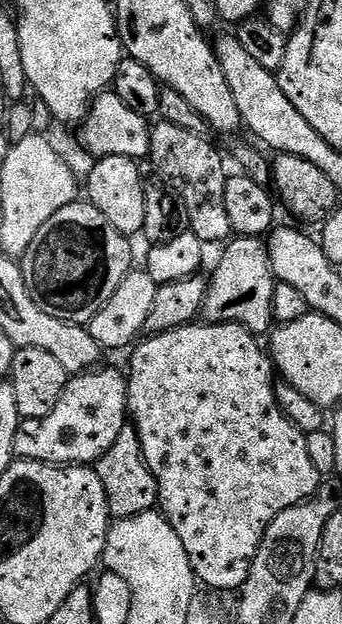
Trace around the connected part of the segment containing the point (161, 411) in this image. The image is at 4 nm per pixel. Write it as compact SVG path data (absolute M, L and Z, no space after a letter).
M194 322L179 326L175 330L167 330L158 336L149 336L142 339L132 349L132 352L134 351L133 357L129 360L129 368L127 367L129 382L128 415L131 417L131 423L137 429L141 439L147 466L151 470L151 474L155 474L157 479L157 498L160 511L169 519L169 525L175 530L175 534L179 534L179 542L183 542L183 550L187 550L187 558L191 562L191 570L194 576L204 587L205 584L209 587L206 589L216 590L218 593L229 592L232 588L233 591L240 590L245 585L255 554L263 542L263 534L267 530L267 526L271 526L271 522L283 510L311 499L323 484L323 478L319 474L319 470L315 470L315 465L311 462L311 454L307 454L306 433L298 430L285 417L279 406L273 361L270 353L266 351L261 343L262 341L253 333L247 331L242 324Z

